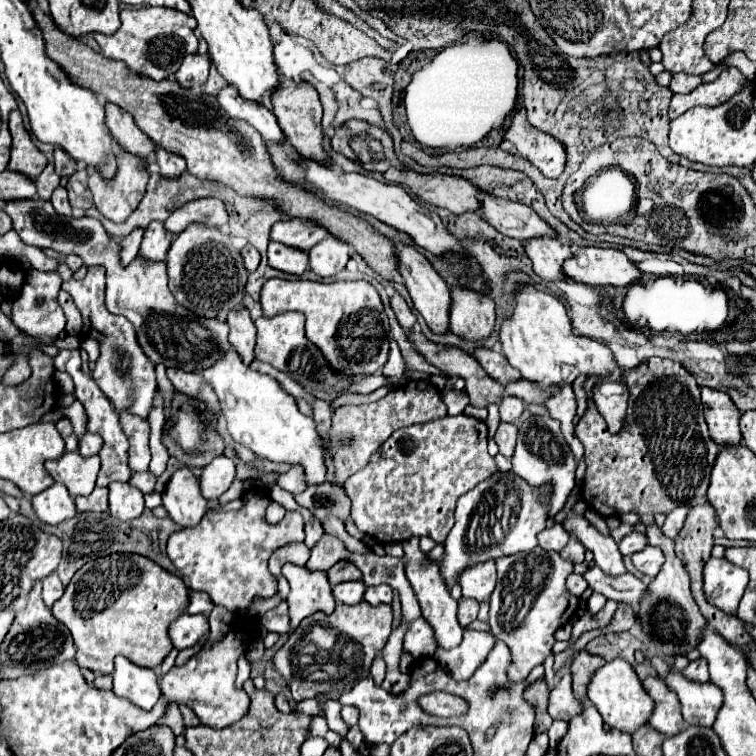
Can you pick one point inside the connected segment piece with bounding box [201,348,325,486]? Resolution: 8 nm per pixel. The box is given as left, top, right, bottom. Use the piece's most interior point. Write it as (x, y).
(260, 415)

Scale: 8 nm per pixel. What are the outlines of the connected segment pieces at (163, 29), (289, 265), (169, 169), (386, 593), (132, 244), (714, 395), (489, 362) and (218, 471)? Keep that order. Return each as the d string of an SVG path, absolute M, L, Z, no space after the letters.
M153 6L123 8L121 28L109 36L93 32L93 38L101 46L103 56L125 62L135 74L165 80L179 70L185 54L197 52L197 38L193 34L193 28L189 28L187 20L189 20L187 14L173 8L153 8Z
M269 242L269 264L277 270L283 270L287 274L303 274L309 266L307 254L293 248L285 246L281 242Z
M157 146L155 150L157 154L157 164L159 164L159 172L165 174L167 178L175 178L179 176L187 166L185 166L185 158L175 154L175 152L167 152L165 148Z
M379 584L379 586L369 586L367 592L365 592L365 600L373 606L385 602L385 604L391 604L391 598L393 598L393 588L387 586L387 584Z
M137 228L129 236L123 238L123 242L121 242L121 261L123 265L126 266L138 255L141 240L143 240L143 228Z
M703 386L701 400L703 400L703 414L709 424L711 438L717 444L739 444L741 412L733 404L731 396L727 392L719 392L719 390Z
M481 346L473 352L473 356L483 366L483 370L501 384L507 384L507 382L513 382L513 380L521 378L521 374L507 362L507 358L499 352L495 352L495 350L489 350L489 348Z
M217 456L211 464L203 468L203 474L199 478L201 494L207 500L217 500L235 480L235 464L227 456Z

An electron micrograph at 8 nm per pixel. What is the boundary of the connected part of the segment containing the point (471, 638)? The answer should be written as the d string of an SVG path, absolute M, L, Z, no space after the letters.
M465 630L463 642L451 650L439 648L435 652L437 662L449 670L449 674L457 680L469 680L475 670L487 660L489 652L495 648L497 638L491 632Z

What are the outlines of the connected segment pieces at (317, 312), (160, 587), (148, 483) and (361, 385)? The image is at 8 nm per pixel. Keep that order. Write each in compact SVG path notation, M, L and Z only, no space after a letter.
M267 280L261 290L261 308L263 316L277 316L287 310L303 312L307 318L307 338L321 348L329 364L341 374L375 374L387 362L389 352L389 320L379 300L377 290L367 280L347 280L347 282L311 282L311 280Z
M109 554L87 562L79 572L71 578L65 594L53 604L53 616L63 622L77 646L77 664L89 668L97 674L111 674L113 660L117 654L127 656L131 662L143 668L157 668L165 656L173 650L173 642L169 638L169 626L177 620L189 606L189 588L185 582L167 570L163 570L157 562L141 556L141 554Z
M133 472L129 484L137 486L143 494L147 494L147 492L153 492L155 488L155 476L151 472Z
M370 375L361 380L355 380L355 382L353 382L353 384L351 385L351 388L349 388L349 390L345 390L345 392L343 392L343 394L340 394L339 396L348 394L348 393L358 393L358 394L371 393L371 392L375 391L376 389L386 385L387 380L388 379L383 375Z

